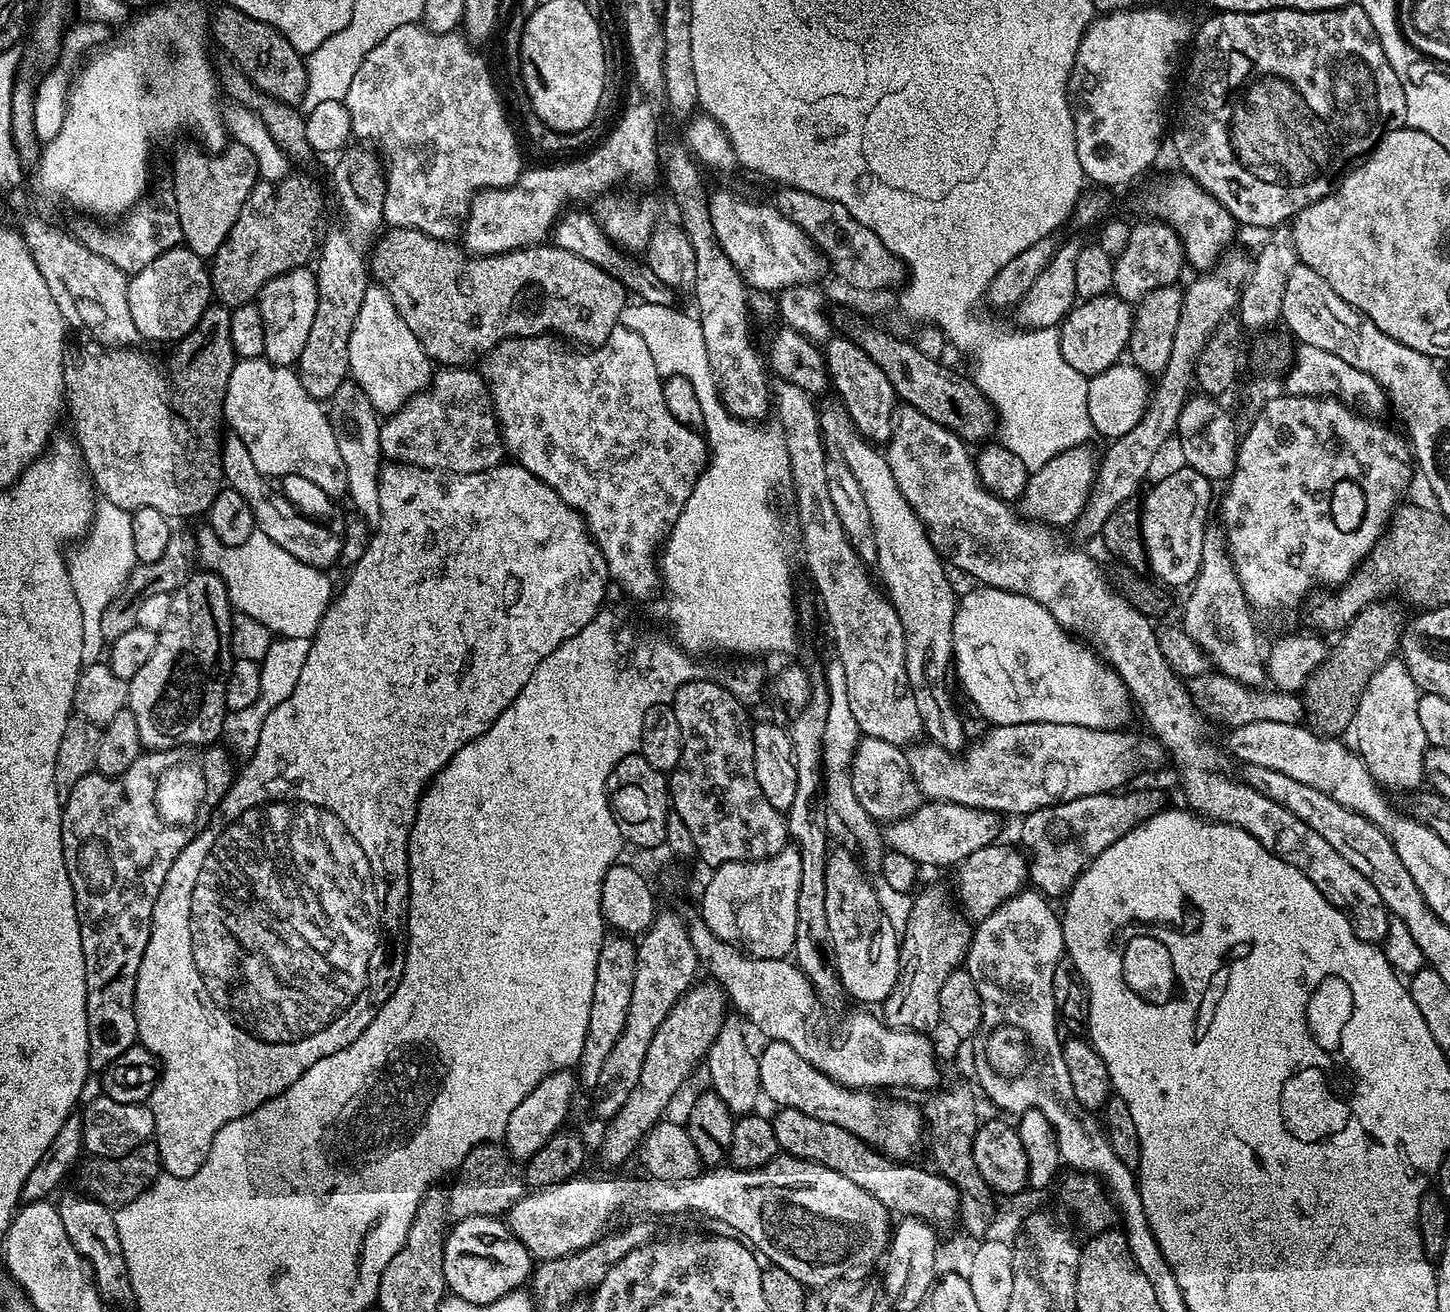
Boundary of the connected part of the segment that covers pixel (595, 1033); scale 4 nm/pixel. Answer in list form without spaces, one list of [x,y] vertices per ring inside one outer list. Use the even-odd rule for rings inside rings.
[[[609,934],[601,939],[598,963],[595,966],[594,994],[591,995],[590,1018],[587,1020],[586,1038],[579,1056],[578,1084],[581,1089],[595,1090],[602,1066],[614,1048],[614,1042],[625,1028],[630,999],[634,990],[634,966],[636,965],[635,941],[623,934]]]

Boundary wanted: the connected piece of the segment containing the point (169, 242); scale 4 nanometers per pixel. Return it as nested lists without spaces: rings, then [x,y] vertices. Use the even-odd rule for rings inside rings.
[[[164,186],[156,193],[151,193],[152,200],[142,198],[113,228],[91,228],[88,224],[80,224],[74,228],[77,240],[87,248],[94,250],[98,258],[106,258],[106,262],[114,262],[118,270],[129,274],[142,270],[142,266],[150,266],[158,254],[166,254],[166,250],[181,247],[184,235],[182,222],[178,222],[176,199],[171,187]],[[121,223],[121,224],[120,224]]]

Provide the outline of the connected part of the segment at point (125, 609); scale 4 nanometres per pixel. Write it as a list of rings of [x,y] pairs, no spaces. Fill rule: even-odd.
[[[173,530],[162,555],[154,562],[137,563],[126,578],[126,582],[118,590],[118,594],[114,594],[114,598],[110,598],[110,606],[106,606],[106,610],[102,610],[102,638],[104,641],[117,640],[122,638],[122,634],[126,634],[126,630],[137,628],[138,610],[142,606],[143,600],[155,592],[173,593],[182,587],[188,577],[192,575],[197,560],[197,537],[192,532],[190,534]]]

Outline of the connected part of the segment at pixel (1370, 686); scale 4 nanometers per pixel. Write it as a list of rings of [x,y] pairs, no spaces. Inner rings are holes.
[[[1389,658],[1376,668],[1362,690],[1351,731],[1356,732],[1354,748],[1376,783],[1388,788],[1419,789],[1425,783],[1424,753],[1429,748],[1426,730],[1418,718],[1420,687],[1410,678],[1403,659]]]

